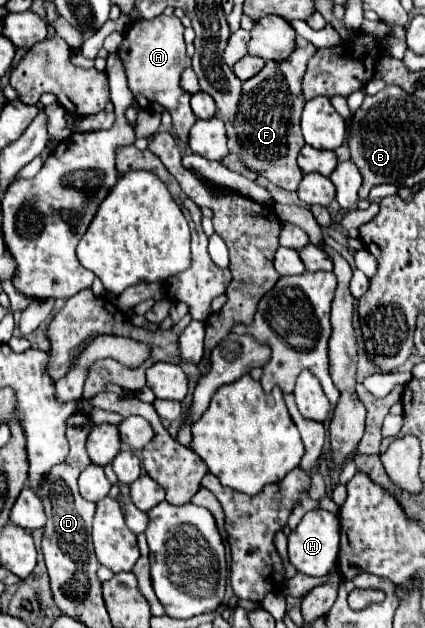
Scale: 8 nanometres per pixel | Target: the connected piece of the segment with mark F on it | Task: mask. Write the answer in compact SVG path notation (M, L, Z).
M296 38L296 46L286 60L268 60L266 66L242 82L244 98L240 100L240 118L236 118L236 136L244 146L242 160L254 172L266 176L284 190L296 190L302 180L302 170L296 164L298 152L304 146L300 132L300 114L304 108L302 76L308 60L316 54L316 46L304 38Z

